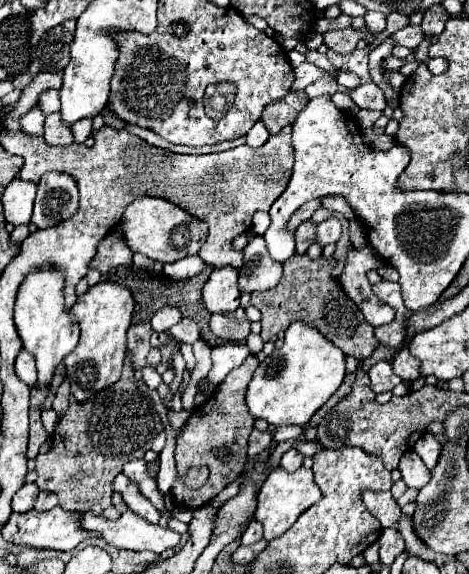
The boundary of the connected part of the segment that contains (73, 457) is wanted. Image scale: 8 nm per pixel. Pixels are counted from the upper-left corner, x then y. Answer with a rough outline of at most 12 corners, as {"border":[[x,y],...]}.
{"border":[[120,381],[68,399],[40,491],[60,507],[116,519],[112,481],[164,429],[138,389]]}

